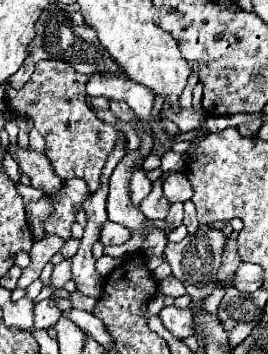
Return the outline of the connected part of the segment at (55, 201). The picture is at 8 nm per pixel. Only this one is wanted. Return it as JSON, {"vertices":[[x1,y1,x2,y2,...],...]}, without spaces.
{"vertices":[[78,177,66,179,60,191,50,195,54,213,44,221,44,231,60,235,64,241,70,239,70,227,74,223,74,207,82,205,86,195,90,195,86,183]]}

